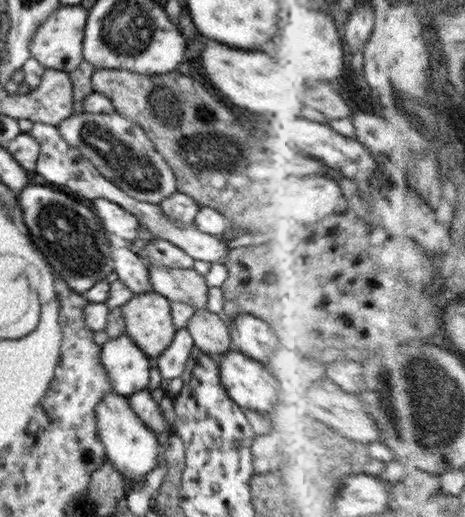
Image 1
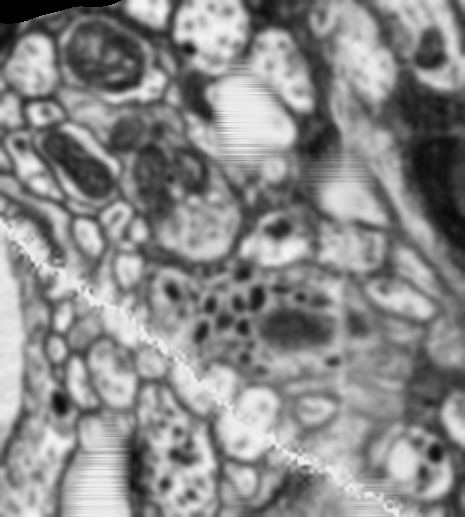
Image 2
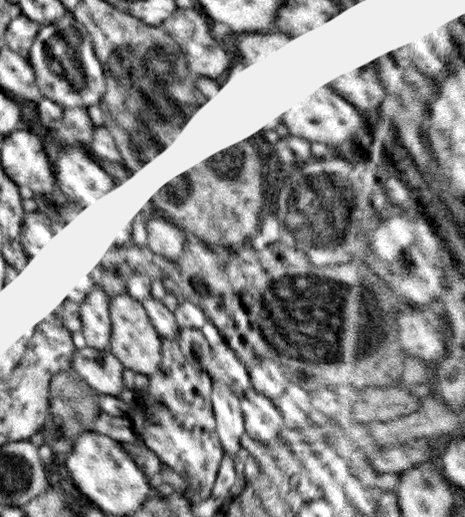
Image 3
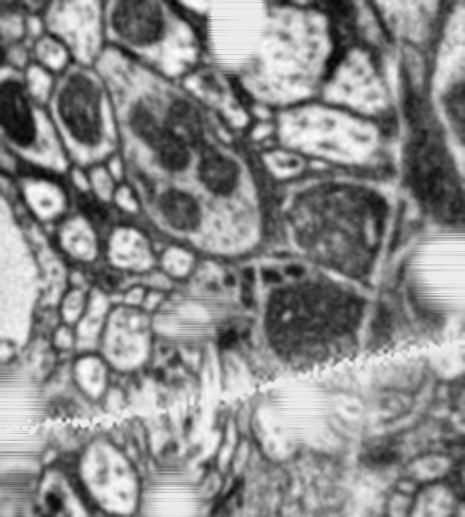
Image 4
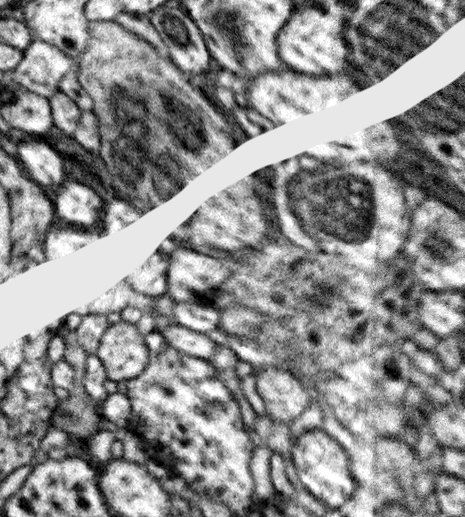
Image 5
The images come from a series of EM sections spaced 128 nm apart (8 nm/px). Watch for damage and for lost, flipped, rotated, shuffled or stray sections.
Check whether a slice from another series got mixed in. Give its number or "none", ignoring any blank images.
none

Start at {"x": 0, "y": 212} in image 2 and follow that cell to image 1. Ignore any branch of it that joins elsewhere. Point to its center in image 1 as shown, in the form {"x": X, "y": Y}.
{"x": 4, "y": 168}

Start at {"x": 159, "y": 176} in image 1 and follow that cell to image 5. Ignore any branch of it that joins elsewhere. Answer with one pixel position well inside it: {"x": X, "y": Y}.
{"x": 43, "y": 65}

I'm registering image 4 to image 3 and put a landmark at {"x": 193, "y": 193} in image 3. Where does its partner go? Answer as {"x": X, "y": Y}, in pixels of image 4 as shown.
{"x": 197, "y": 215}

